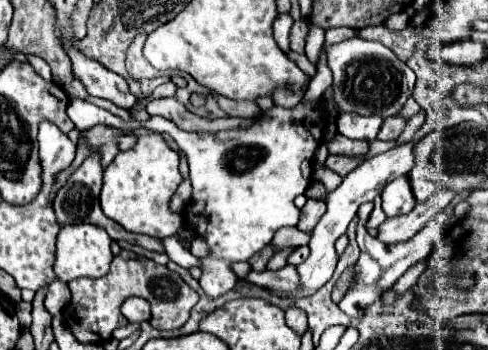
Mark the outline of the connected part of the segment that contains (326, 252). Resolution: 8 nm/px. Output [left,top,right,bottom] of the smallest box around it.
[297,142,413,298]

